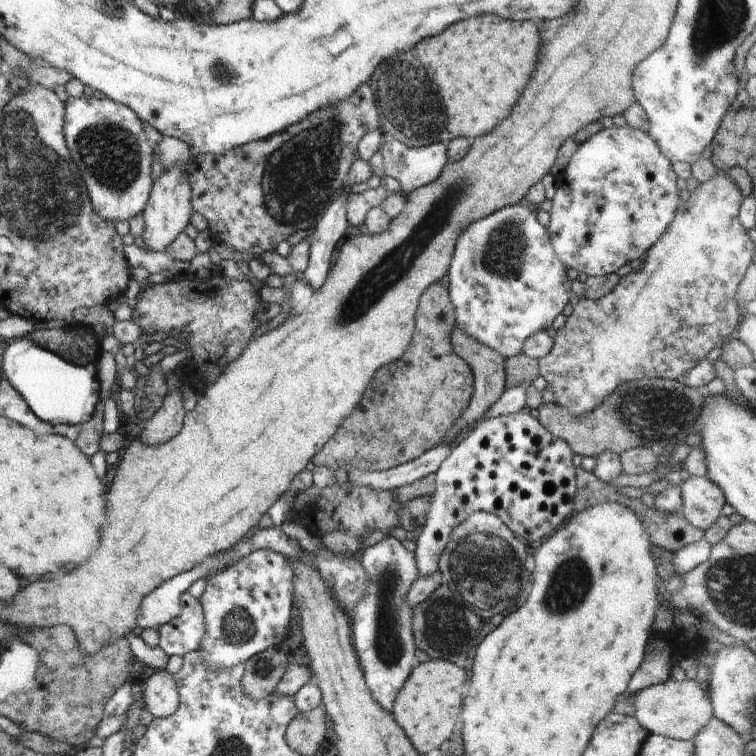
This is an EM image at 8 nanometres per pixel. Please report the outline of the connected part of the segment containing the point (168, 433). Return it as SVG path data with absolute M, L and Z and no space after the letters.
M179 387L168 393L162 406L152 415L150 420L145 421L146 426L139 434L140 440L148 446L164 444L178 434L186 413Z

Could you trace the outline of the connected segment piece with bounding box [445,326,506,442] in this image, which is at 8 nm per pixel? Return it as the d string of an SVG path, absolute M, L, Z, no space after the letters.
M454 326L451 333L451 345L453 346L454 352L464 360L464 362L468 363L470 366L473 376L474 376L474 394L472 394L472 398L470 398L470 402L468 402L468 408L460 414L460 418L450 426L450 430L446 432L445 440L454 440L458 434L460 434L460 430L464 432L464 430L468 430L468 428L472 428L474 424L476 424L476 420L480 420L482 416L485 416L488 409L495 403L498 402L498 399L502 394L504 394L505 389L505 359L498 354L498 352L494 352L492 348L488 348L488 346L484 346L484 344L480 344L478 340L474 340L472 336L468 336L468 334L464 334L458 326Z

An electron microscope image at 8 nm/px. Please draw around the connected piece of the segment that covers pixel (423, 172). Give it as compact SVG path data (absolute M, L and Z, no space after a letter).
M385 137L380 150L384 176L398 180L401 192L406 195L434 182L449 161L447 145L444 143L409 147L396 139Z

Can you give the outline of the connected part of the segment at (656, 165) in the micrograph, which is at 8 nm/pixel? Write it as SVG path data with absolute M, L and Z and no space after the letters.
M612 125L580 142L563 171L564 185L556 188L546 225L556 258L566 268L588 277L606 276L620 267L642 258L643 254L666 232L682 201L676 186L677 174L649 133Z

